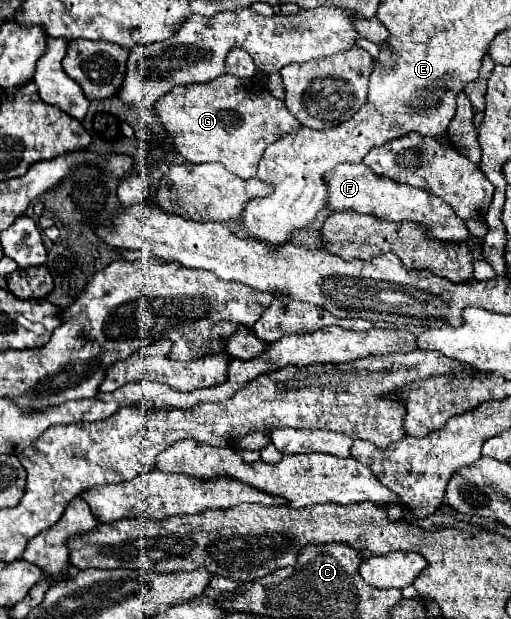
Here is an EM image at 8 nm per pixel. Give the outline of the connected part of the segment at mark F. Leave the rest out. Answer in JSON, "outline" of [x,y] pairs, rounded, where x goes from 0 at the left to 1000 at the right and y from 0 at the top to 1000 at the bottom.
{"outline":[[[712,263],[661,267],[654,276],[646,276],[638,299],[642,299],[638,331],[650,341],[693,338],[697,344],[720,344],[763,360],[787,360],[787,357],[826,360],[830,367],[838,367],[841,373],[838,380],[869,389],[904,389],[920,383],[908,357],[885,341],[885,334],[877,334],[877,328],[838,315],[838,309],[814,309],[810,302],[783,302],[783,296],[767,296],[763,289],[744,289],[744,283],[728,283],[728,276],[712,270]]]}

